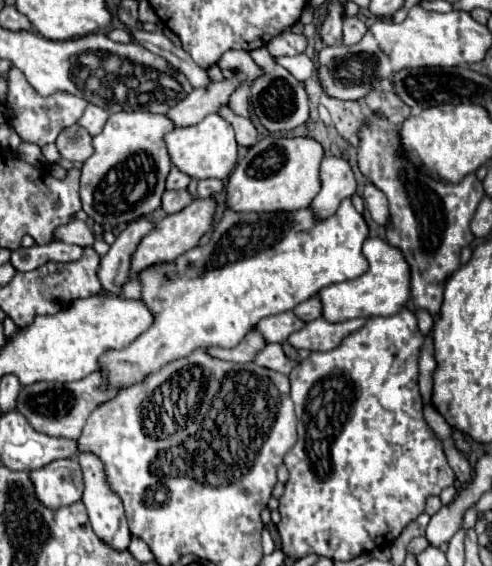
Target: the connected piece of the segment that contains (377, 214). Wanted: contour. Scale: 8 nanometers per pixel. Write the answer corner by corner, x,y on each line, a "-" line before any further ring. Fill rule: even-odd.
369,182
369,184
365,184
363,200
365,200
365,204
367,204
369,212
371,212
371,218
373,218
377,224
385,226
387,220
389,220
389,206
387,206
385,194
383,194
375,184

